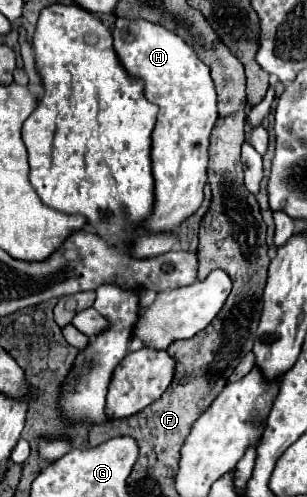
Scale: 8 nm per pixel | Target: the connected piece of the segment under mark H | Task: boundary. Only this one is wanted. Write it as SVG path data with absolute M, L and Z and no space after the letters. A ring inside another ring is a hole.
M117 19L113 39L123 67L145 81L145 97L159 105L151 149L157 197L155 209L143 227L147 231L173 231L199 209L207 183L207 147L217 121L217 95L209 67L197 59L179 35L143 19Z

